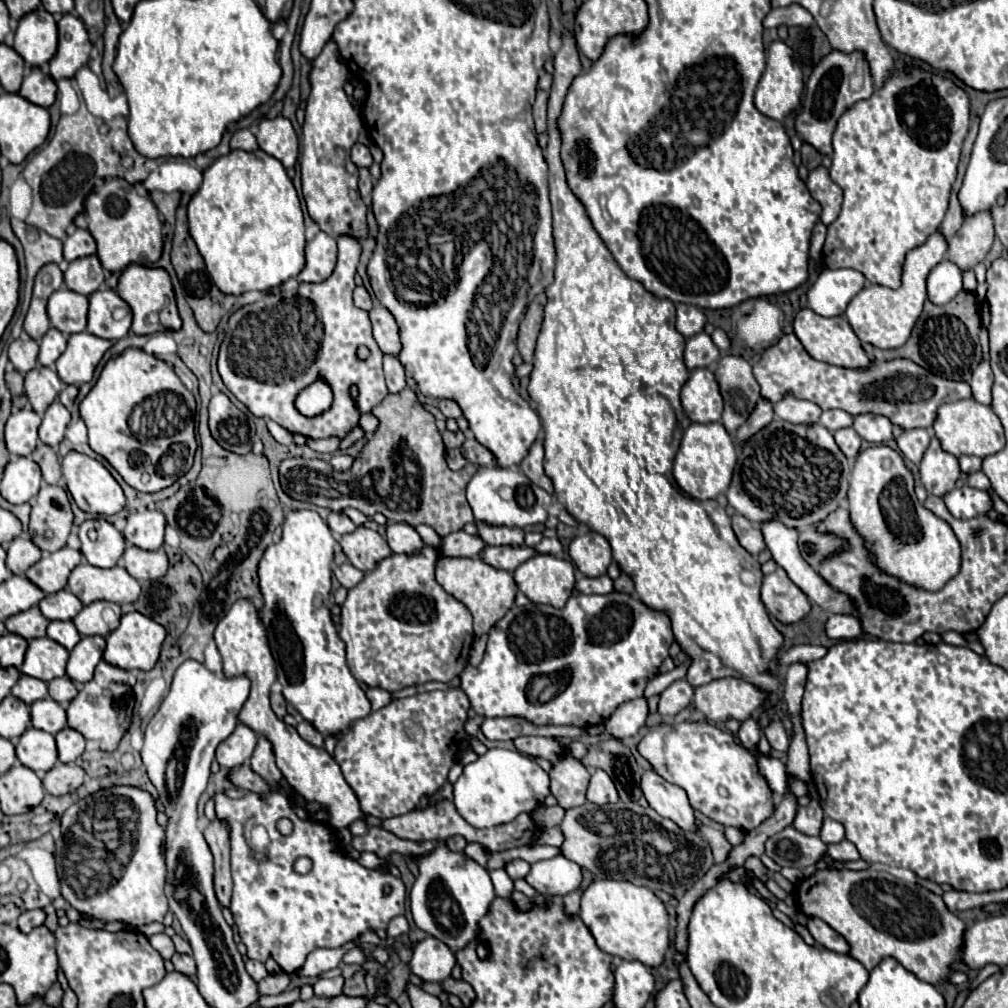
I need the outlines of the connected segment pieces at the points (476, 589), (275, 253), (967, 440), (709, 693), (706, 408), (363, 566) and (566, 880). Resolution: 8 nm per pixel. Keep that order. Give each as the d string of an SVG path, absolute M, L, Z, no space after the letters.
M441 558L437 562L435 578L447 594L467 606L473 616L475 636L487 634L489 628L497 620L501 620L513 606L517 594L517 584L513 582L513 576L509 572L493 570L493 566L485 566L485 562L481 562L479 558Z
M231 150L227 156L221 156L217 158L205 172L203 172L203 184L201 188L197 190L197 194L191 198L189 206L187 206L187 214L189 214L189 232L191 232L191 238L195 240L203 260L205 260L205 266L207 266L207 272L209 276L213 278L215 286L223 292L223 294L233 294L233 296L239 296L243 292L249 292L249 290L269 290L273 286L279 286L283 284L285 280L297 276L303 268L305 268L305 226L303 226L303 212L301 212L301 204L299 204L299 198L297 198L297 192L293 188L293 182L289 180L283 164L269 156L267 152L263 150L255 150L255 152L245 152L245 150Z
M973 398L957 400L957 402L941 406L937 412L937 420L933 424L933 432L941 440L943 450L953 454L953 456L971 454L971 456L985 458L985 456L997 454L1005 446L1003 426L1001 426L997 414L991 410L991 406L979 404Z
M719 678L705 686L697 686L693 704L711 722L727 722L731 718L743 722L765 698L761 690L745 680Z
M693 370L681 388L681 406L691 422L719 422L723 414L723 398L711 370Z
M359 526L355 532L345 534L339 544L349 562L363 572L371 572L379 560L391 556L387 542L375 530L365 526Z
M558 855L551 860L535 862L525 880L545 896L563 898L565 894L579 890L581 878L581 868L575 862L569 862L564 856Z

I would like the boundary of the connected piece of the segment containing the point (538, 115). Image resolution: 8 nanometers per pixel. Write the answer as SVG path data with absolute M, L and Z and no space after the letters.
M537 90L537 100L533 104L533 118L535 118L537 132L547 130L547 100L549 100L549 92Z

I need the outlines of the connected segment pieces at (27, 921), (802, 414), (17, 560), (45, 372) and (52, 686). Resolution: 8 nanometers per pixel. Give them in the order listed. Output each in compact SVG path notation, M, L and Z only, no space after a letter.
M27 910L19 916L19 930L21 932L31 932L33 928L41 926L45 922L45 912L43 910Z
M785 394L775 404L775 416L793 424L813 424L819 422L821 408L809 400L801 400L793 394Z
M27 534L17 536L7 548L7 568L17 576L23 576L25 570L31 568L39 558L41 558L41 550L33 546Z
M37 364L25 376L25 394L27 394L27 400L31 402L33 410L39 416L45 414L45 410L57 398L61 388L63 388L63 382L61 382L61 378L57 376L57 372L53 368Z
M67 676L51 680L47 686L49 686L49 696L51 696L55 702L63 704L63 706L77 696L77 688L75 688L75 684L71 682L71 678L67 678Z

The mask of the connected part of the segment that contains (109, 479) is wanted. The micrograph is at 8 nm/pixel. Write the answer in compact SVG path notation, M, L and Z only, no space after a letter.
M69 452L63 462L61 462L61 470L63 470L63 478L67 482L67 490L71 492L75 504L83 510L83 512L89 512L89 514L103 514L103 516L109 516L109 514L117 514L123 510L125 506L125 494L121 490L121 486L115 482L115 478L109 474L109 470L85 456L85 454L79 454L79 452Z

